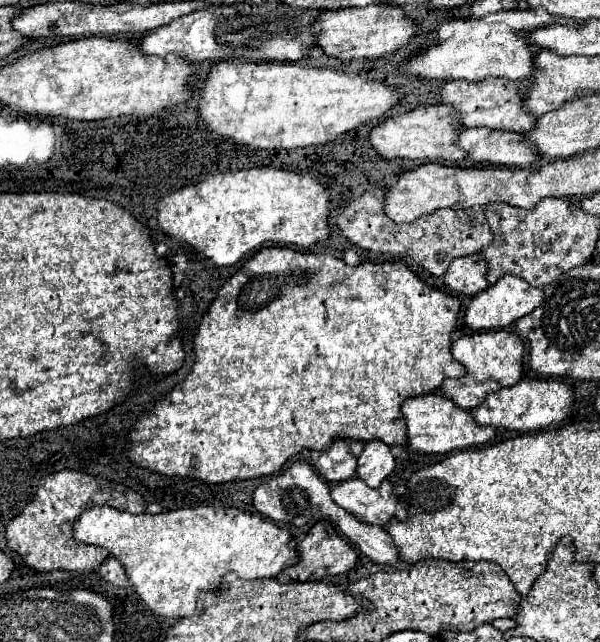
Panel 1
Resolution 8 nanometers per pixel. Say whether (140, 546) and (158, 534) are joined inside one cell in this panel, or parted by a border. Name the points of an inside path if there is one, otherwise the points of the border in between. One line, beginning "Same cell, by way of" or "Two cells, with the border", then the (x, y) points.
Same cell, by way of (149, 539)

